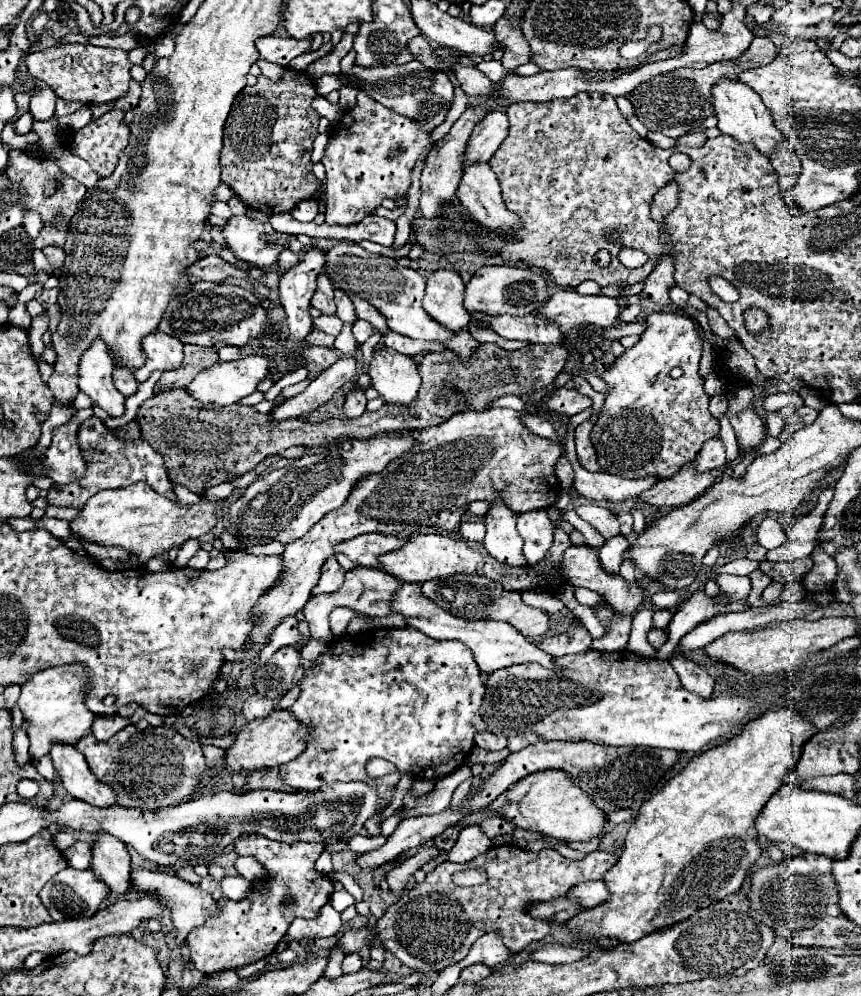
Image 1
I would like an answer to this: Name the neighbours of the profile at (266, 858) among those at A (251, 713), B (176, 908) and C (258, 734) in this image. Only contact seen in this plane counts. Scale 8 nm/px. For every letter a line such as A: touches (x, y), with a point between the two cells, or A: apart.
A: apart
B: touches (206, 919)
C: apart

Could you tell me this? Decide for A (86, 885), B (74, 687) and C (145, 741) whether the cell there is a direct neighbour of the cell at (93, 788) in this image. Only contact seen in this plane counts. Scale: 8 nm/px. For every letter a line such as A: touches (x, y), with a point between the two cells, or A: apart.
A: apart
B: touches (59, 742)
C: touches (94, 774)

